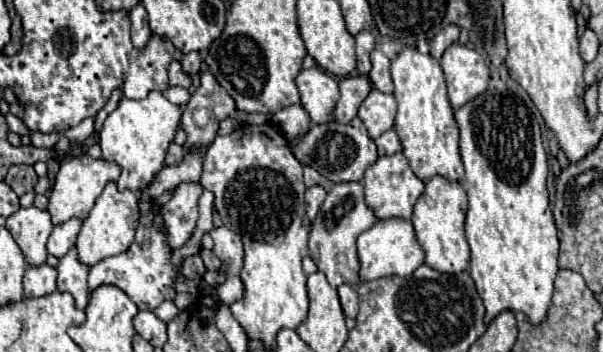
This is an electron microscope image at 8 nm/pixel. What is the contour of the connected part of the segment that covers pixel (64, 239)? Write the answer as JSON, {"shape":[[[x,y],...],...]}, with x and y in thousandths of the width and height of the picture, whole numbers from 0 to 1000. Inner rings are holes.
{"shape":[[[119,619],[109,636],[90,642],[90,653],[80,676],[80,699],[76,699],[80,722],[86,722],[93,733],[103,733],[126,693],[133,648],[136,648],[136,631],[129,619]]]}

